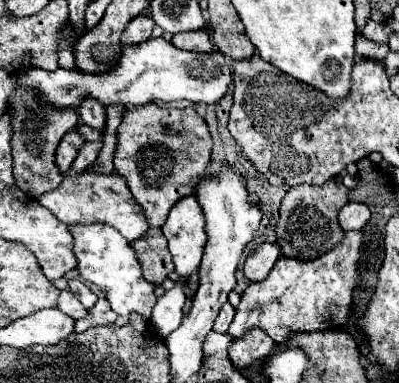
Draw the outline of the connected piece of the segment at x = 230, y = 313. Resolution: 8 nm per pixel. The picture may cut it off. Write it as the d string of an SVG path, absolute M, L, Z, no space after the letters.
M224 303L220 315L218 315L216 323L214 323L214 331L218 331L218 333L226 333L228 327L230 327L230 323L232 323L232 319L234 319L234 313L236 313L236 309L234 309L230 303Z

